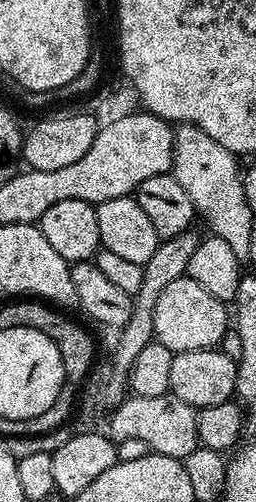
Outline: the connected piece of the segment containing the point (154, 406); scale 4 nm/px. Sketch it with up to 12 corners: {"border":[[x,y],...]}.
{"border":[[171,392],[131,395],[108,434],[181,460],[199,447],[196,411]]}

